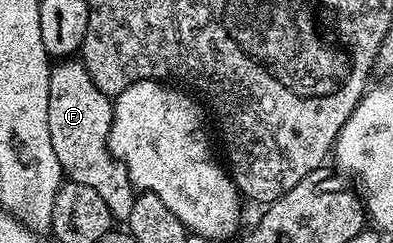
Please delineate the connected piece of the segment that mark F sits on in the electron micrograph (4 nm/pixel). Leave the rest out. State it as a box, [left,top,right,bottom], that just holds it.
[47,60,137,220]

